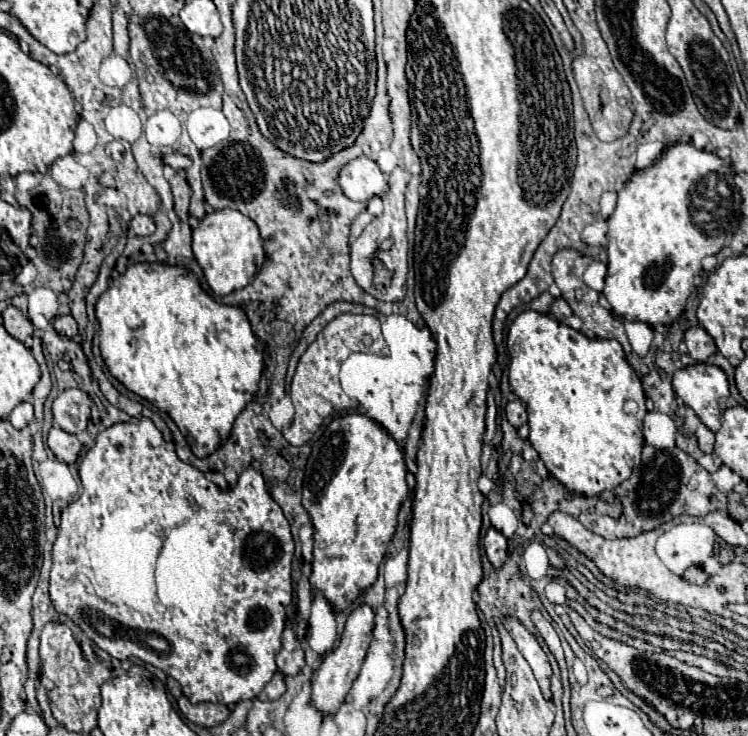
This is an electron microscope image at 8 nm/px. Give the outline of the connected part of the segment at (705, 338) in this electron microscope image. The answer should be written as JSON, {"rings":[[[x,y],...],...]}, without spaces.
{"rings":[[[689,327],[683,335],[683,341],[685,341],[685,347],[687,347],[687,353],[695,359],[695,361],[707,361],[707,357],[711,353],[717,353],[715,349],[715,341],[711,341],[711,335],[701,327]]]}

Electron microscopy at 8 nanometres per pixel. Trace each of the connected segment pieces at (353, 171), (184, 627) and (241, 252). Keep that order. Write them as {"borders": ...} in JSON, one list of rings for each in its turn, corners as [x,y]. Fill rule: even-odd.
{"borders":[[[[355,157],[339,169],[337,175],[341,191],[353,201],[367,201],[387,191],[387,181],[375,161],[367,157]]],[[[143,417],[139,419],[139,423],[115,423],[109,429],[101,431],[95,439],[95,445],[85,453],[79,465],[79,477],[83,483],[83,493],[77,501],[69,503],[61,511],[61,525],[57,531],[57,539],[53,543],[53,567],[51,567],[49,595],[51,595],[51,603],[55,611],[61,615],[67,615],[85,633],[85,637],[89,637],[99,649],[103,649],[111,657],[119,661],[127,657],[137,657],[161,669],[165,675],[173,677],[175,681],[179,681],[179,685],[183,687],[183,695],[189,697],[191,703],[209,701],[209,703],[231,705],[243,699],[255,699],[263,691],[263,687],[271,681],[271,677],[277,673],[275,655],[281,649],[285,609],[289,607],[293,599],[291,559],[293,559],[293,549],[295,549],[291,525],[287,517],[283,515],[283,509],[279,509],[279,505],[271,497],[263,475],[251,465],[241,473],[237,485],[219,489],[197,467],[183,463],[175,451],[169,451],[161,431],[153,425],[151,419]],[[145,633],[157,633],[165,637],[169,643],[169,651],[157,653],[151,647],[147,647],[141,639]]],[[[217,209],[205,215],[199,227],[193,229],[193,253],[197,263],[203,267],[209,287],[217,295],[229,295],[231,291],[249,285],[265,261],[257,225],[237,209]]]]}

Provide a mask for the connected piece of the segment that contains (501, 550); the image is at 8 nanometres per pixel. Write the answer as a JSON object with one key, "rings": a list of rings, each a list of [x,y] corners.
{"rings":[[[489,529],[485,539],[483,539],[483,545],[485,545],[485,553],[491,561],[491,565],[495,569],[499,569],[507,557],[507,539],[497,531],[497,529]]]}

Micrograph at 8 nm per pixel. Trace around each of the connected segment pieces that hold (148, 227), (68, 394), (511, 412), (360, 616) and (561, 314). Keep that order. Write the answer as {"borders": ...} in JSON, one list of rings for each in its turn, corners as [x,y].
{"borders":[[[[135,215],[131,219],[131,225],[129,229],[135,233],[135,235],[151,235],[155,231],[155,221],[153,217],[149,215]]],[[[65,389],[53,401],[55,423],[67,433],[81,433],[87,429],[93,401],[81,389]]],[[[513,399],[507,403],[505,407],[505,413],[507,413],[507,419],[513,427],[521,427],[523,423],[527,423],[527,411],[525,411],[525,405],[519,401],[519,399]]],[[[357,607],[357,611],[353,611],[349,617],[347,617],[347,623],[345,623],[345,631],[341,635],[341,643],[337,649],[333,649],[321,663],[321,667],[315,671],[313,675],[313,689],[311,689],[311,703],[313,707],[323,715],[323,717],[329,717],[329,715],[335,715],[339,705],[343,705],[355,677],[359,675],[359,669],[363,665],[363,659],[365,659],[365,653],[367,653],[367,647],[369,647],[369,641],[371,641],[371,631],[373,631],[373,611],[371,607]]],[[[559,297],[559,299],[553,301],[551,313],[553,313],[553,317],[559,319],[559,321],[565,321],[565,319],[569,319],[569,317],[573,315],[573,313],[571,313],[571,307],[567,305],[567,301],[563,301],[563,297]]]]}

